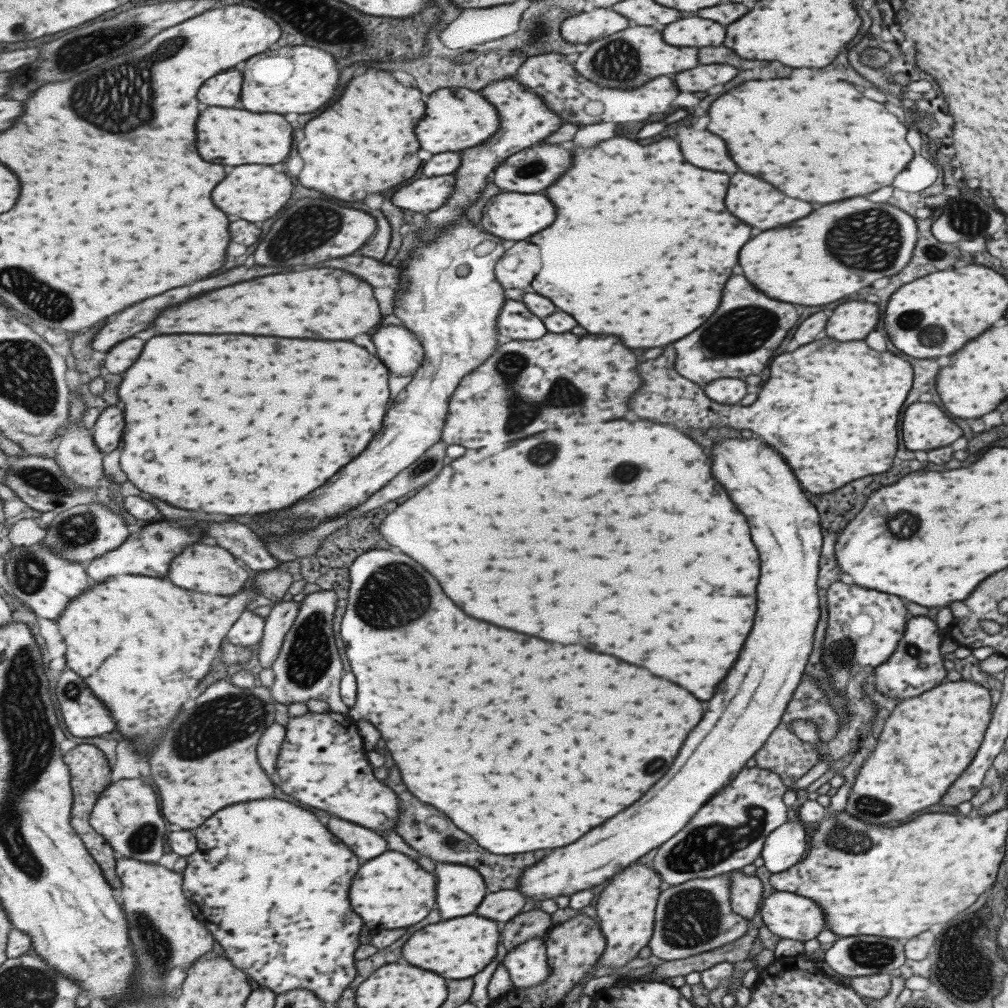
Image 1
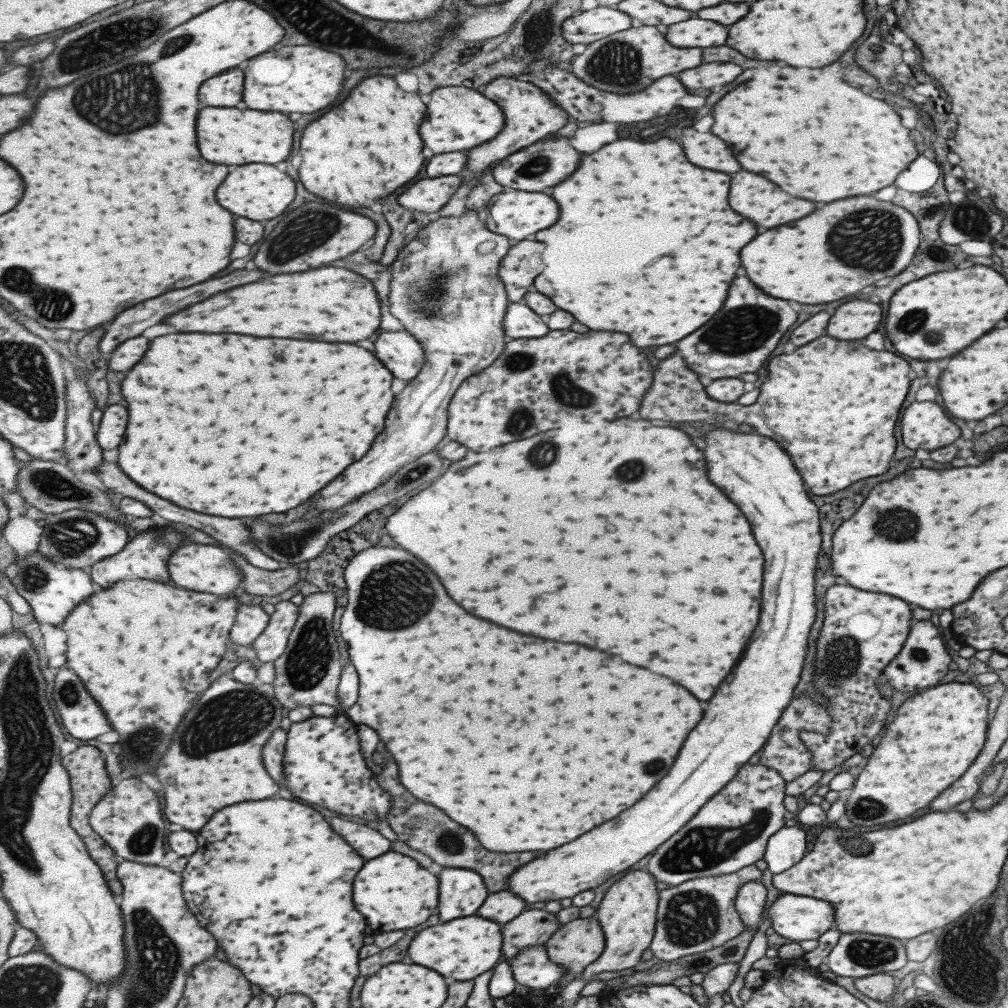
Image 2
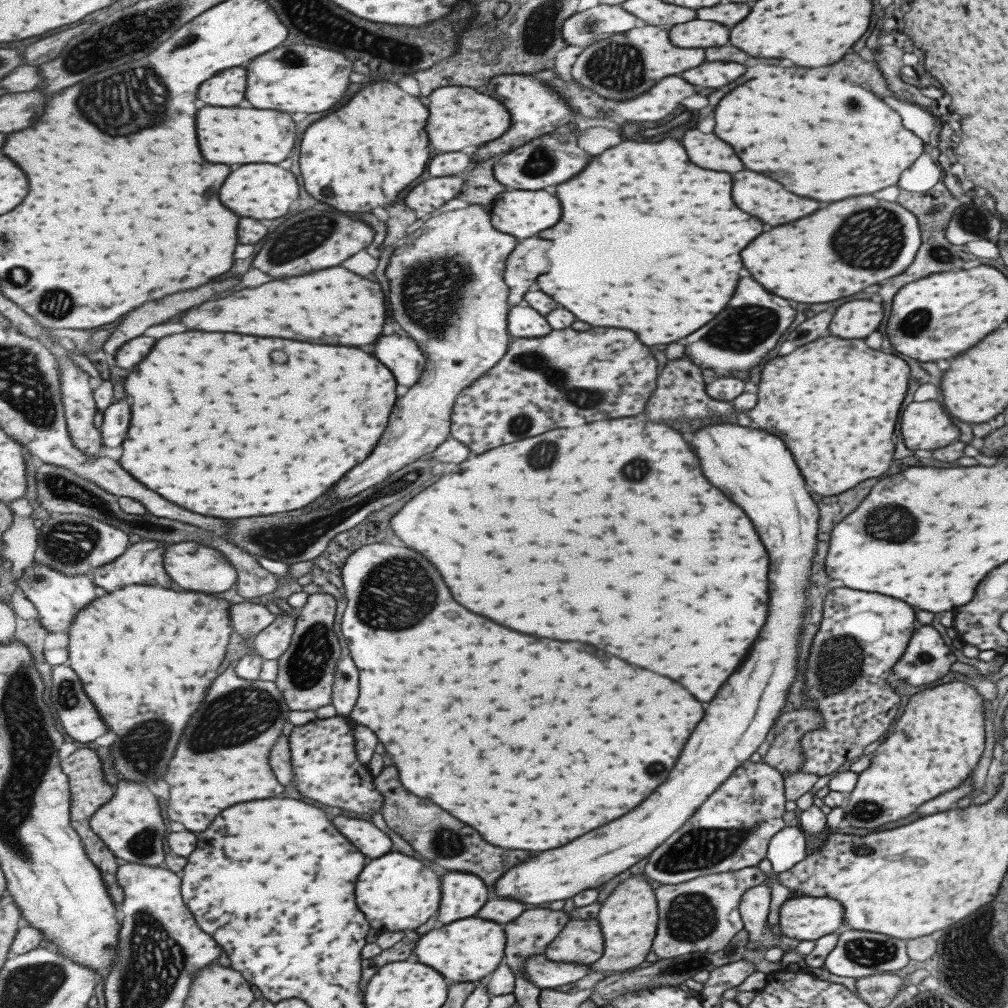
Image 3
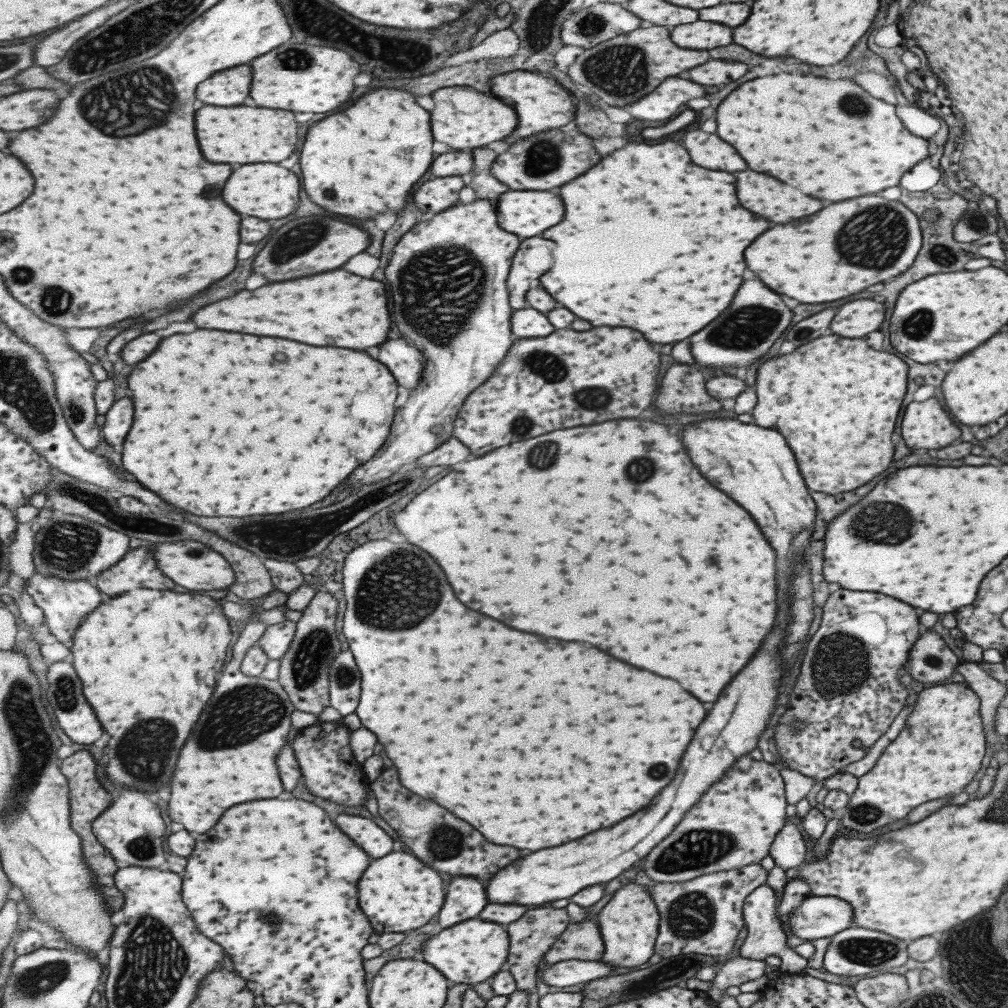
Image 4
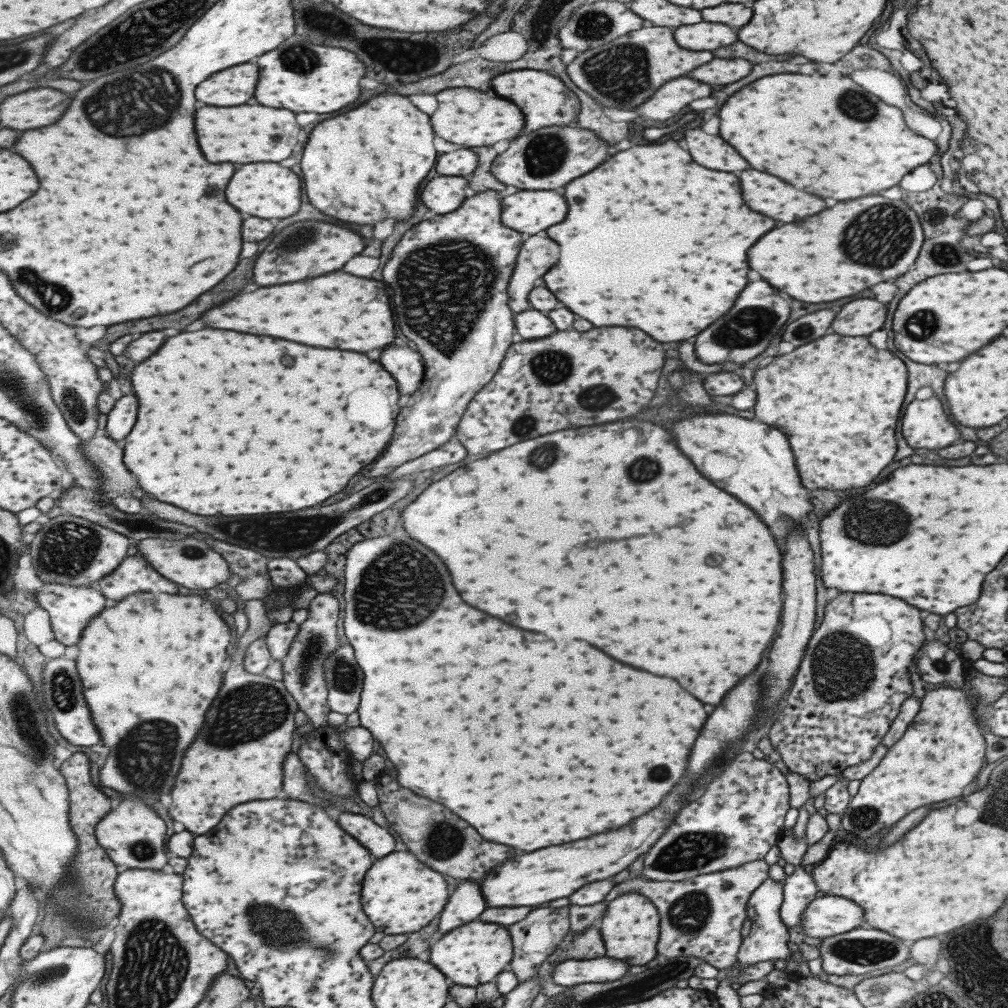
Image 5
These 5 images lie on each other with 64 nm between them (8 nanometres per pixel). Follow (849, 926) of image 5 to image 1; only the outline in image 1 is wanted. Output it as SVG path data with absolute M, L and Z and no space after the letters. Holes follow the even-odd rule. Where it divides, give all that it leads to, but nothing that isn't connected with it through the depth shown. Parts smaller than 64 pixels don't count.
M773 892L761 902L759 924L767 926L781 940L815 940L827 928L827 918L815 900L789 892Z

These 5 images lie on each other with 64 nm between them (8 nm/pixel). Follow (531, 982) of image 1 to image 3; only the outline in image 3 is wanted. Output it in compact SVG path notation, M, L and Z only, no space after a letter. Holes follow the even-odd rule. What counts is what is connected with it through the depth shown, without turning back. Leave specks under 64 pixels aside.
M545 954L535 956L527 962L527 974L541 990L555 990L561 986L573 988L579 980L595 974L591 964L581 962L553 962Z

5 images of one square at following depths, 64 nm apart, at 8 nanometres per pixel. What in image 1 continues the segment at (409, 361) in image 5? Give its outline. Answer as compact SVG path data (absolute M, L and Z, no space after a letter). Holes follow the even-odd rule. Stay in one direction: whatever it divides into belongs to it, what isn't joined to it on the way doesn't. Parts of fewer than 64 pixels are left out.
M385 326L375 334L379 358L395 376L415 376L425 364L427 352L421 338L405 326Z

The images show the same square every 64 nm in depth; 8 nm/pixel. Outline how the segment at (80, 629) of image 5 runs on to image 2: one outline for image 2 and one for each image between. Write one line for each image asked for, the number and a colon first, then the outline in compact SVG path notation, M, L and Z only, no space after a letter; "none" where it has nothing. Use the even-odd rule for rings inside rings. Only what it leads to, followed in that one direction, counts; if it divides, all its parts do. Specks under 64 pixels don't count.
2: M31 554L19 568L19 574L11 580L11 584L17 588L17 592L31 604L33 614L37 616L37 622L41 626L53 626L53 628L63 628L65 622L69 622L71 612L91 598L95 592L101 592L103 588L97 586L91 576L85 570L65 570L57 562L47 560L41 554Z
3: M43 564L31 566L31 570L27 570L21 576L21 580L17 580L17 584L39 610L39 620L41 620L43 628L53 634L57 634L57 632L69 634L73 630L73 626L77 626L77 614L83 608L87 608L89 604L93 604L97 598L105 596L105 590L95 586L91 578L87 578L87 576L71 578L71 576L61 574L61 572L53 570L51 566L43 566Z
4: M35 574L33 584L27 586L27 592L33 596L39 608L43 608L51 634L63 644L63 642L75 642L81 626L85 626L85 618L105 602L103 592L93 588L91 582L67 582L63 578L49 578L45 574Z

